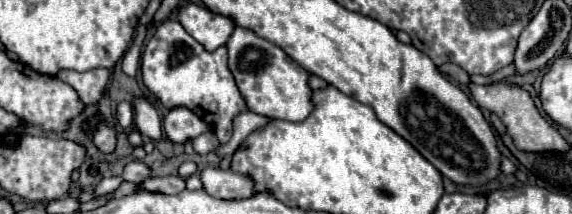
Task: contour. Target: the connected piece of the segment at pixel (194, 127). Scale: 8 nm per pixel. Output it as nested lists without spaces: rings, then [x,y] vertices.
[[[176,107],[163,118],[163,131],[169,141],[183,145],[205,131],[213,131],[213,125],[185,107]]]

